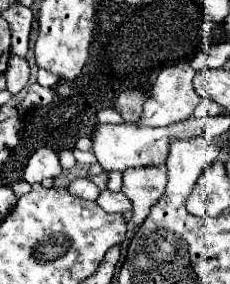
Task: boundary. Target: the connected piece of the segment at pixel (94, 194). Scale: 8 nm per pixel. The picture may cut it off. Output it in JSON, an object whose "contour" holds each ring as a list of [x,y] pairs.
{"contour":[[[87,177],[75,179],[67,189],[69,189],[71,193],[83,197],[83,199],[89,199],[89,201],[95,201],[95,199],[99,197],[99,193],[101,193],[101,189],[99,189],[91,179],[87,179]]]}

